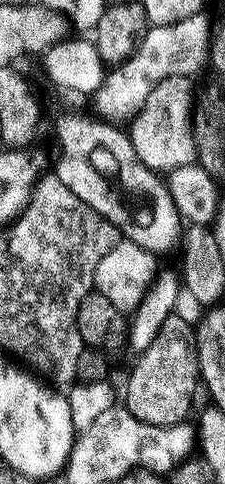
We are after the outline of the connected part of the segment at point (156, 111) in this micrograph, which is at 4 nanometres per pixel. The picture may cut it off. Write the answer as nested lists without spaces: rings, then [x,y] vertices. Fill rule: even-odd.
[[[187,75],[167,77],[151,91],[151,97],[147,97],[143,109],[131,120],[128,137],[134,145],[139,161],[153,172],[167,173],[174,167],[197,163],[193,82]]]

